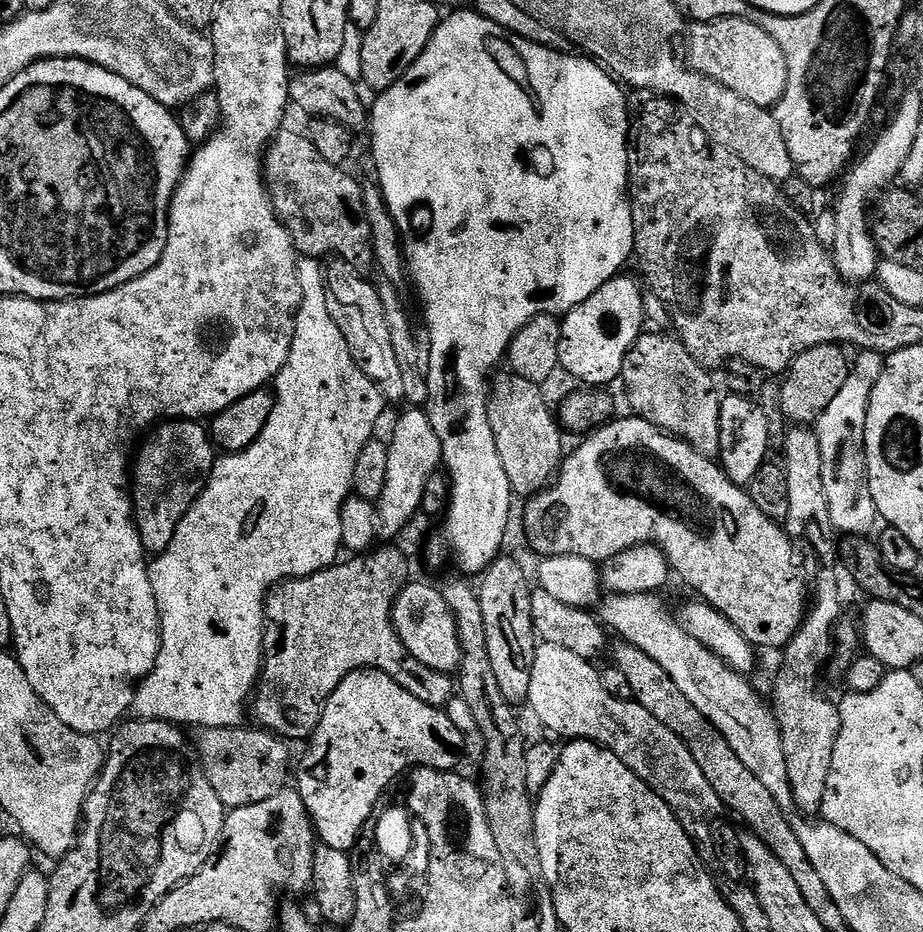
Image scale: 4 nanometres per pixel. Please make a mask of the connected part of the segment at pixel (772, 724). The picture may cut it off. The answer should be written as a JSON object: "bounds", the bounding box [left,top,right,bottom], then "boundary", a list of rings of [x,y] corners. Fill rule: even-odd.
{"bounds":[603,592,796,814],"boundary":[[[646,592],[630,594],[608,594],[604,600],[603,623],[617,632],[619,639],[626,644],[638,646],[642,654],[650,654],[670,678],[674,678],[674,686],[694,702],[698,710],[720,732],[722,738],[730,744],[730,750],[742,760],[746,770],[770,790],[770,798],[774,798],[781,811],[792,814],[796,808],[796,800],[788,789],[790,785],[788,767],[784,764],[784,747],[780,738],[780,727],[776,725],[775,715],[764,700],[747,684],[741,673],[724,663],[702,642],[698,642],[679,622],[664,609],[664,604],[656,594]]]}

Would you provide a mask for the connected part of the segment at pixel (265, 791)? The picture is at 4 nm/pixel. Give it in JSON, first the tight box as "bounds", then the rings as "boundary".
{"bounds":[199,727,290,810],"boundary":[[[263,727],[217,728],[216,744],[204,748],[200,752],[199,767],[210,782],[210,786],[218,794],[221,805],[231,810],[241,808],[254,802],[262,802],[281,791],[290,780],[290,764],[288,768],[288,748],[280,736],[265,730]]]}

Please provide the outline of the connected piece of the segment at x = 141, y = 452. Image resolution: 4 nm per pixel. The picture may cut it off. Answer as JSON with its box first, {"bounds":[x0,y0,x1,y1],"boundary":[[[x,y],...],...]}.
{"bounds":[130,418,214,550],"boundary":[[[187,418],[161,419],[147,433],[149,436],[141,442],[140,449],[137,452],[135,449],[134,459],[130,464],[130,499],[136,529],[140,532],[140,541],[146,550],[152,550],[152,548],[154,548],[153,550],[161,550],[168,547],[174,538],[174,530],[178,526],[178,522],[192,506],[194,499],[194,488],[192,492],[191,484],[192,475],[204,463],[207,465],[213,459],[212,452],[214,453],[214,445],[210,439],[209,429],[205,425],[203,428],[202,425],[203,423]]]}

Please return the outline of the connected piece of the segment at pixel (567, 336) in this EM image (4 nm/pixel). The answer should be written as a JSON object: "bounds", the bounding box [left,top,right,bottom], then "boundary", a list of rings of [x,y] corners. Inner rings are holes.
{"bounds":[558,276,645,386],"boundary":[[[624,276],[608,280],[593,296],[574,305],[565,314],[564,321],[559,321],[558,358],[563,371],[568,371],[576,380],[585,380],[588,383],[585,385],[588,386],[604,386],[607,380],[612,380],[615,376],[617,379],[618,373],[623,369],[628,349],[642,335],[645,327],[645,293],[641,285],[637,284]]]}

